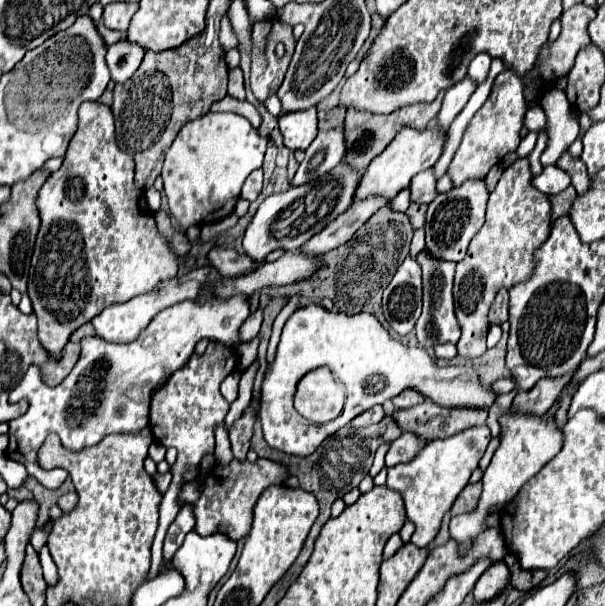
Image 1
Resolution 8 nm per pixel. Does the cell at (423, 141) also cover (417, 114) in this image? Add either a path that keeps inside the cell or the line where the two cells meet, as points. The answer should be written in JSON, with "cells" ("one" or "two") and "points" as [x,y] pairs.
{"cells":"two","points":[[361,172],[365,171],[369,164],[385,151],[385,148],[395,139],[399,132],[407,128],[423,131],[431,125]]}

